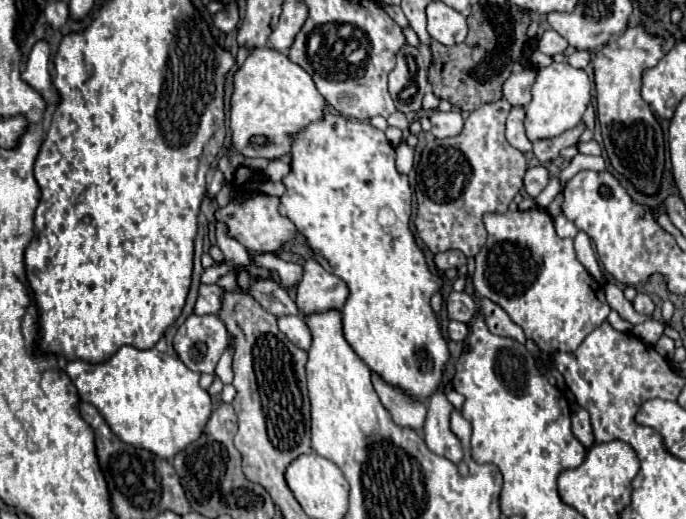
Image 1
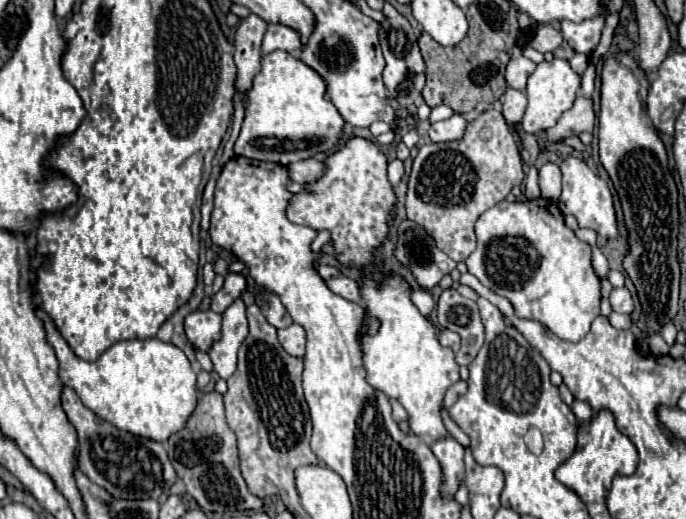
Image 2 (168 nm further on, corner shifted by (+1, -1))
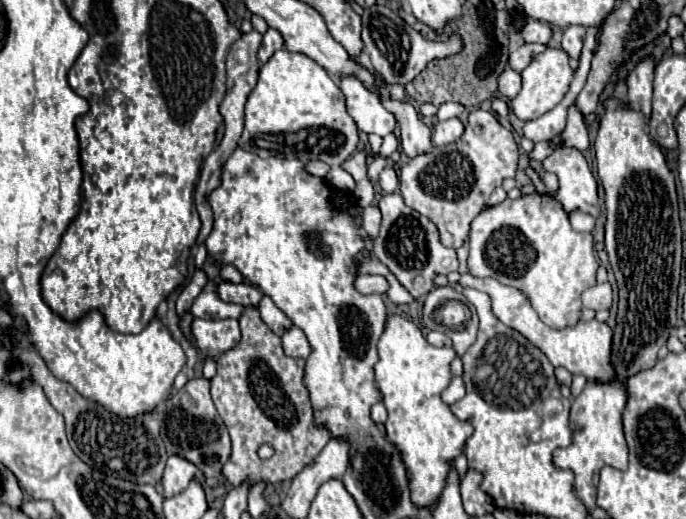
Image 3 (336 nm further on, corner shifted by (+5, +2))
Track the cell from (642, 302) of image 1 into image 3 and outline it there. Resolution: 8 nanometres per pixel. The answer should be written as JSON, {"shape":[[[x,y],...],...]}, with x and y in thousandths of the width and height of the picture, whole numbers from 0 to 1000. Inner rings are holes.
{"shape":[[[869,547],[866,555],[857,555],[848,566],[848,582],[854,593],[863,597],[886,597],[892,590],[892,551],[883,547]]]}

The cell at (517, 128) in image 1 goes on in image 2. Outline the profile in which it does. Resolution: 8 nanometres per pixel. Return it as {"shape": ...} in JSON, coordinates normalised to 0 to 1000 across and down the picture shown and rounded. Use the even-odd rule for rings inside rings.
{"shape":[[[741,168],[735,183],[738,183],[738,191],[732,198],[735,229],[746,241],[755,241],[761,233],[764,214],[767,214],[767,179],[764,175],[749,175],[746,168]]]}

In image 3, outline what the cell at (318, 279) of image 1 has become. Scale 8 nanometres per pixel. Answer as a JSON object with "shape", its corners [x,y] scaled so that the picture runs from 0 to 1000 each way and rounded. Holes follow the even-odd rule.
{"shape":[[[522,532],[516,539],[516,555],[525,566],[560,566],[566,559],[566,543],[557,532]]]}

